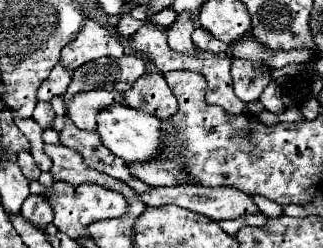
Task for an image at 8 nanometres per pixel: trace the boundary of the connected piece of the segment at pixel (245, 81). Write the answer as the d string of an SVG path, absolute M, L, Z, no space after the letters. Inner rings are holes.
M235 59L231 65L231 77L233 77L233 89L235 95L243 103L259 101L259 95L269 85L267 79L267 65L257 61L243 61Z

